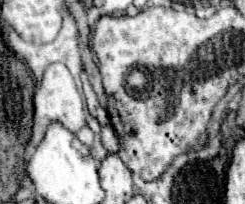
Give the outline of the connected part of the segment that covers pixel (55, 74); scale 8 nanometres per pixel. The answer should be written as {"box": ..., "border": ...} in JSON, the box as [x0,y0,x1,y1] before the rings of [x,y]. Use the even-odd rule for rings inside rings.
{"box":[30,63,86,147],"border":[[[52,63],[46,69],[44,79],[36,85],[36,91],[34,91],[34,127],[32,127],[32,139],[30,139],[32,147],[36,147],[42,141],[42,137],[52,121],[62,123],[72,133],[78,133],[86,125],[82,97],[76,89],[76,83],[74,83],[68,67],[62,63]]]}

